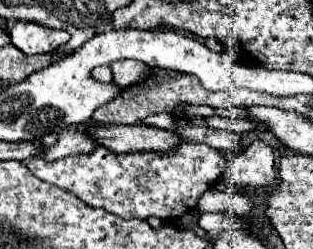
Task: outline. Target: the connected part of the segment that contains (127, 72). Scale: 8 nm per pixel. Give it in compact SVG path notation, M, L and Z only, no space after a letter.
M118 60L114 62L112 66L112 74L114 74L114 82L120 86L120 88L128 88L128 86L134 86L142 80L146 80L146 76L150 76L150 66L148 64L142 64L138 60Z

